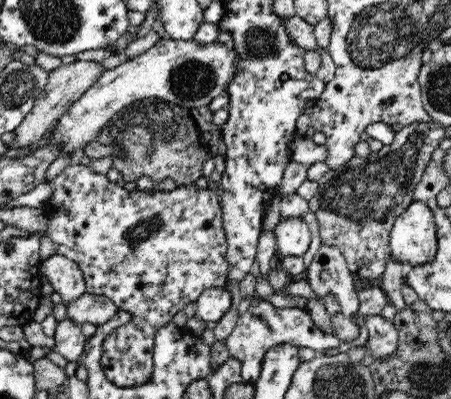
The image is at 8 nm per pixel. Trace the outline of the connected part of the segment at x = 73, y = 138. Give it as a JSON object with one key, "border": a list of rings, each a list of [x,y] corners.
{"border":[[[159,40],[138,57],[106,70],[100,80],[54,123],[44,146],[56,148],[58,155],[68,157],[78,151],[84,152],[116,113],[147,98],[159,98],[188,109],[208,106],[212,99],[225,94],[228,83],[235,77],[237,58],[232,47],[214,42],[199,45],[192,40]]]}

